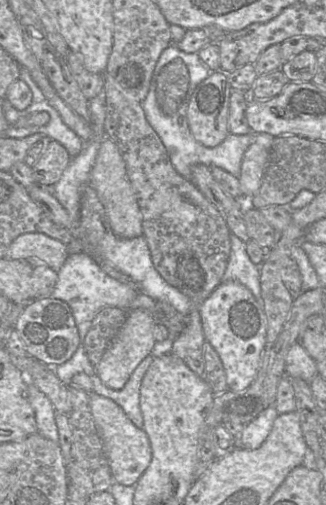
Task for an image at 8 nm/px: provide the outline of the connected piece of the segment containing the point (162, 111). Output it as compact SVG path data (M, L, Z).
M172 44L161 53L153 72L149 92L142 102L146 119L167 149L172 165L180 175L188 179L191 179L191 169L196 164L204 164L210 168L220 167L239 177L244 153L254 142L254 134L251 133L229 134L219 145L206 147L193 137L187 120L189 101L195 88L212 72L201 61L198 53L186 53Z

